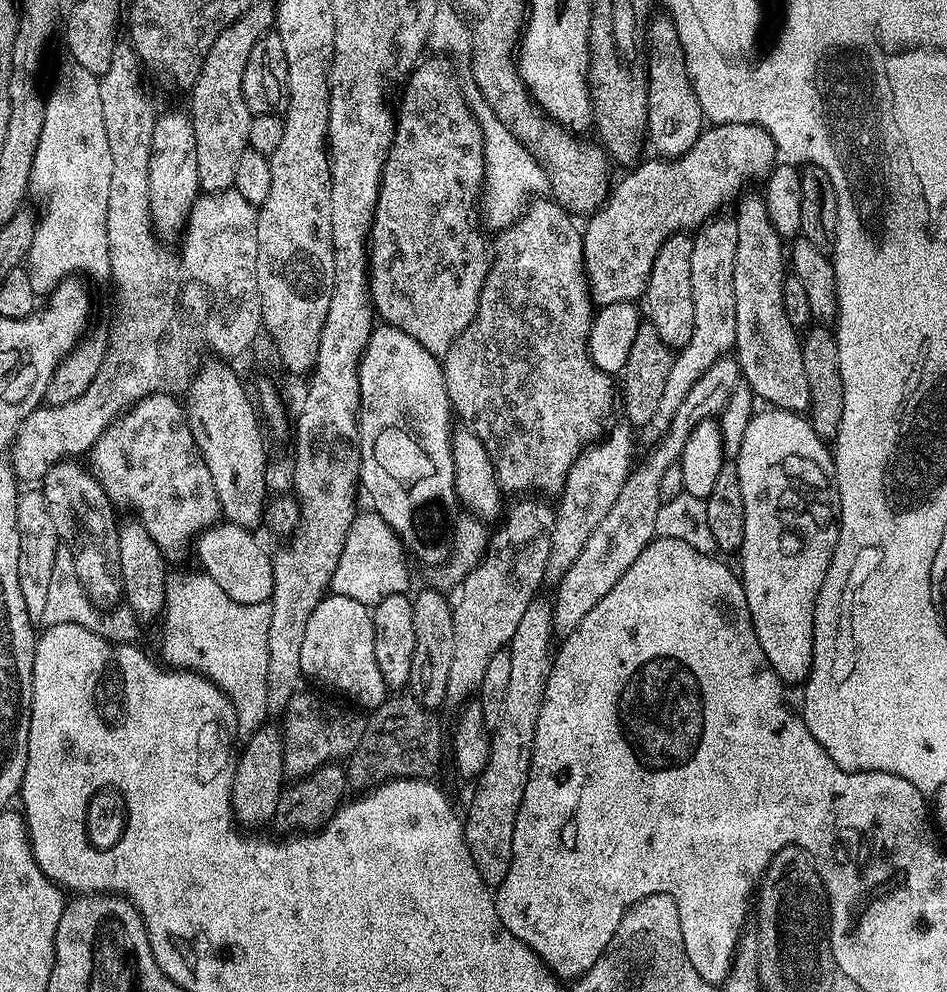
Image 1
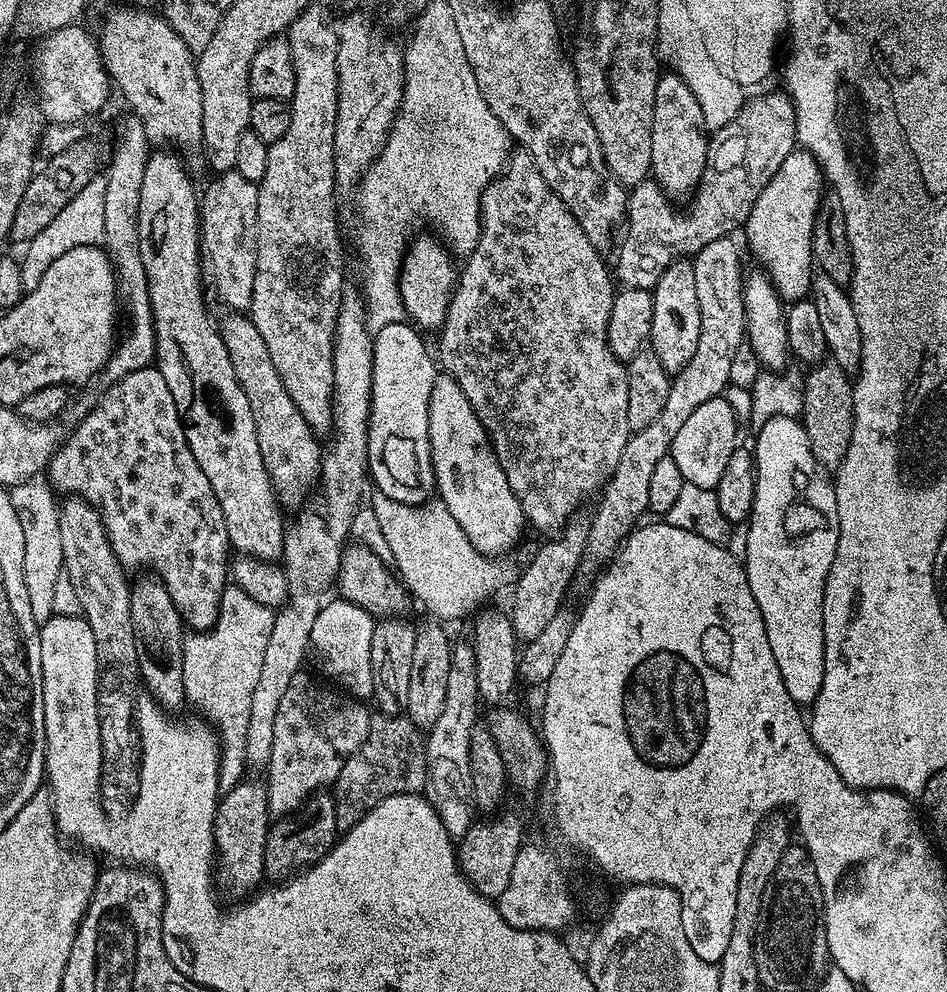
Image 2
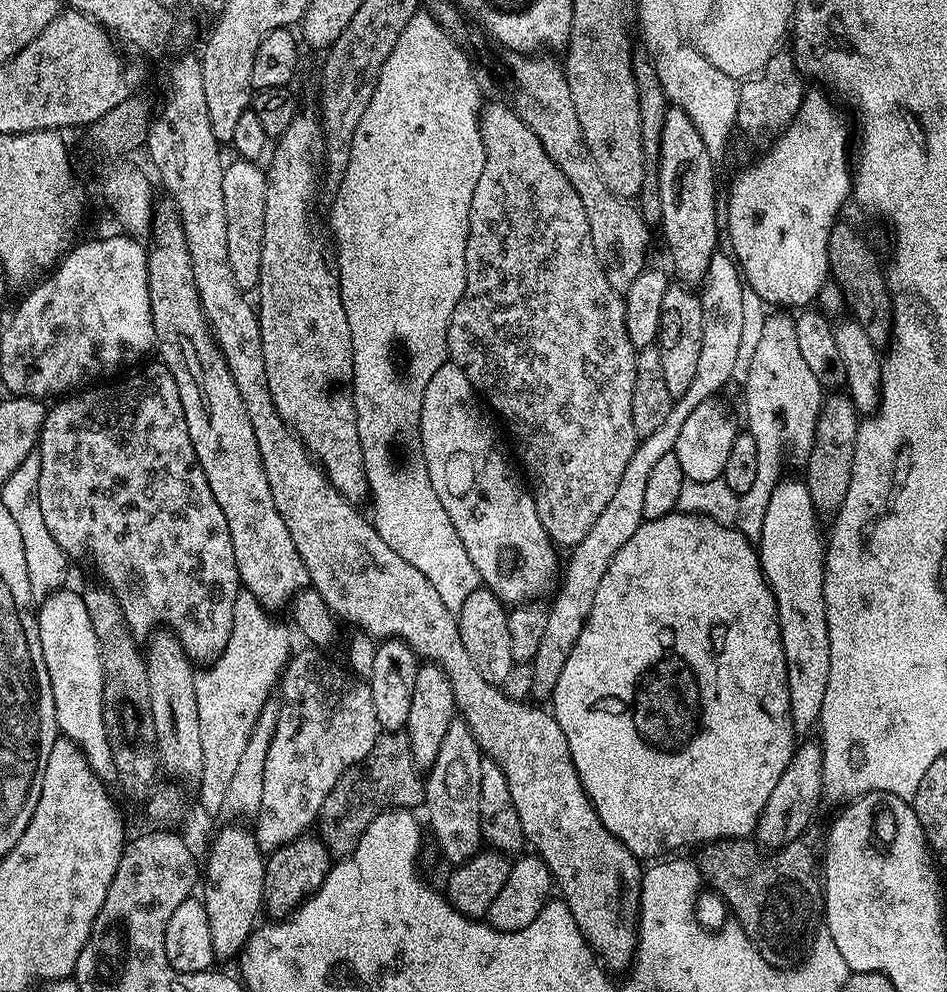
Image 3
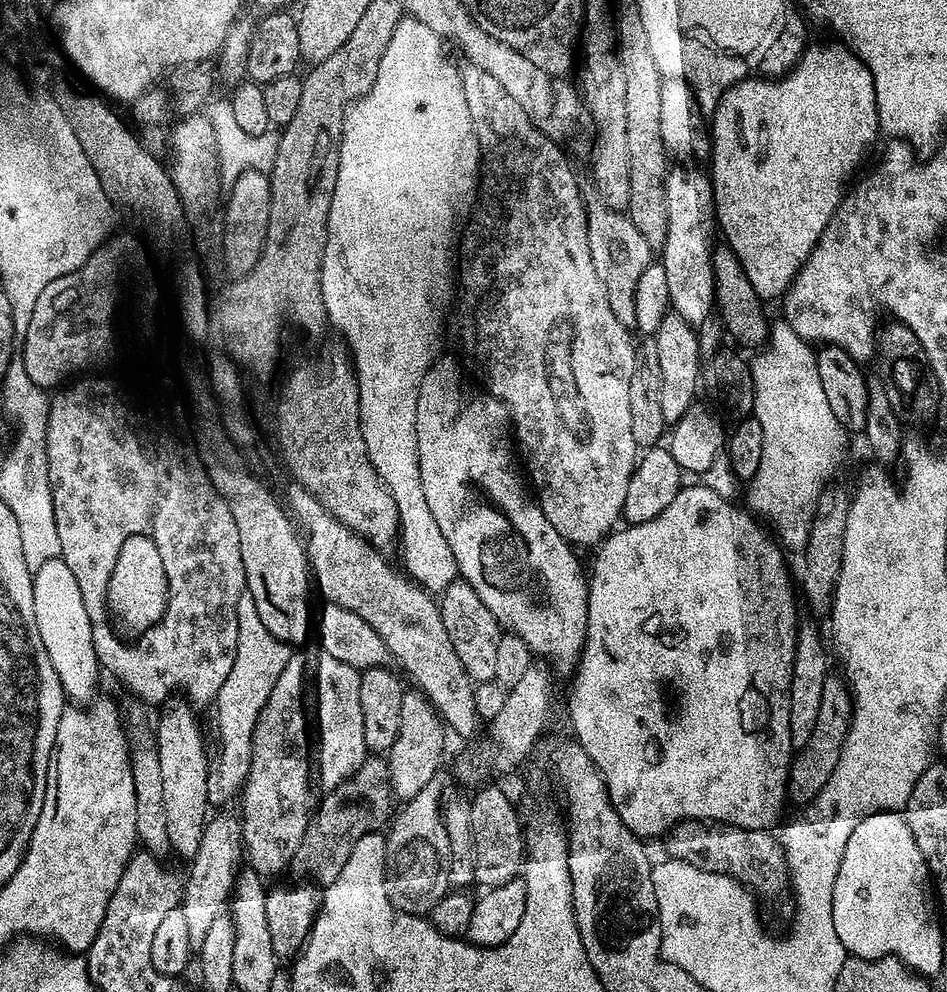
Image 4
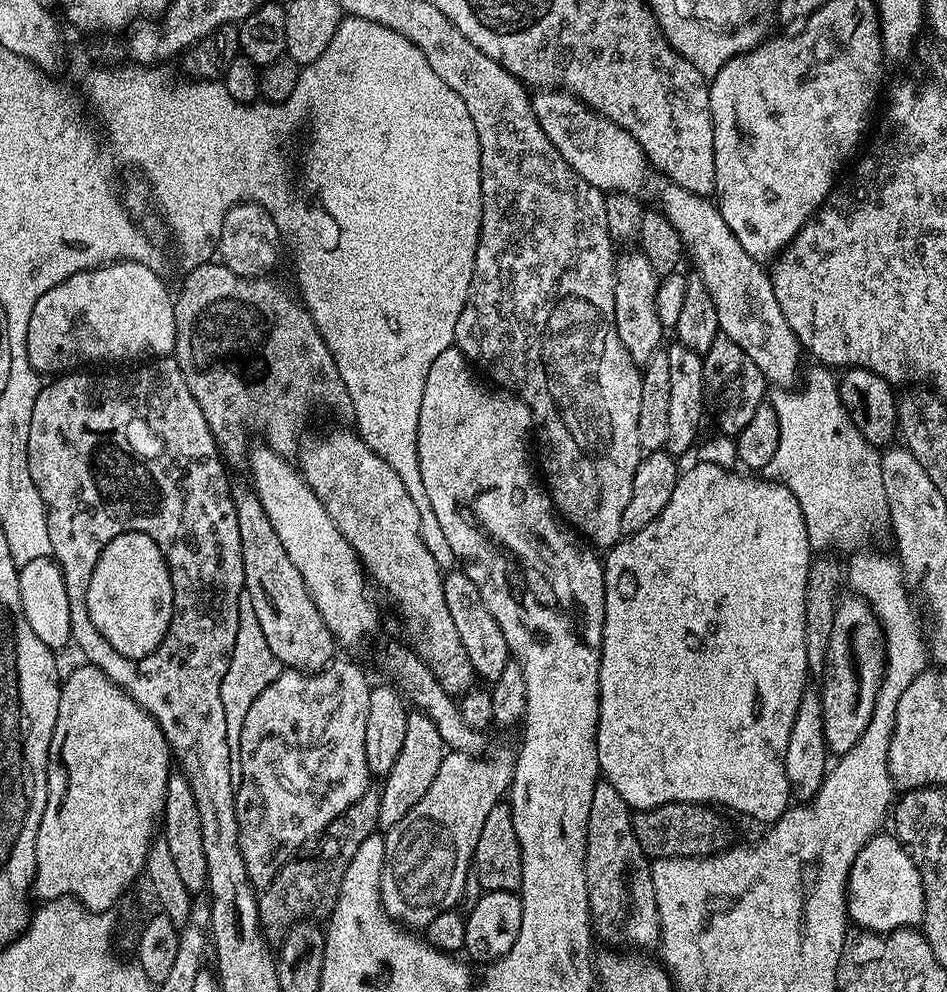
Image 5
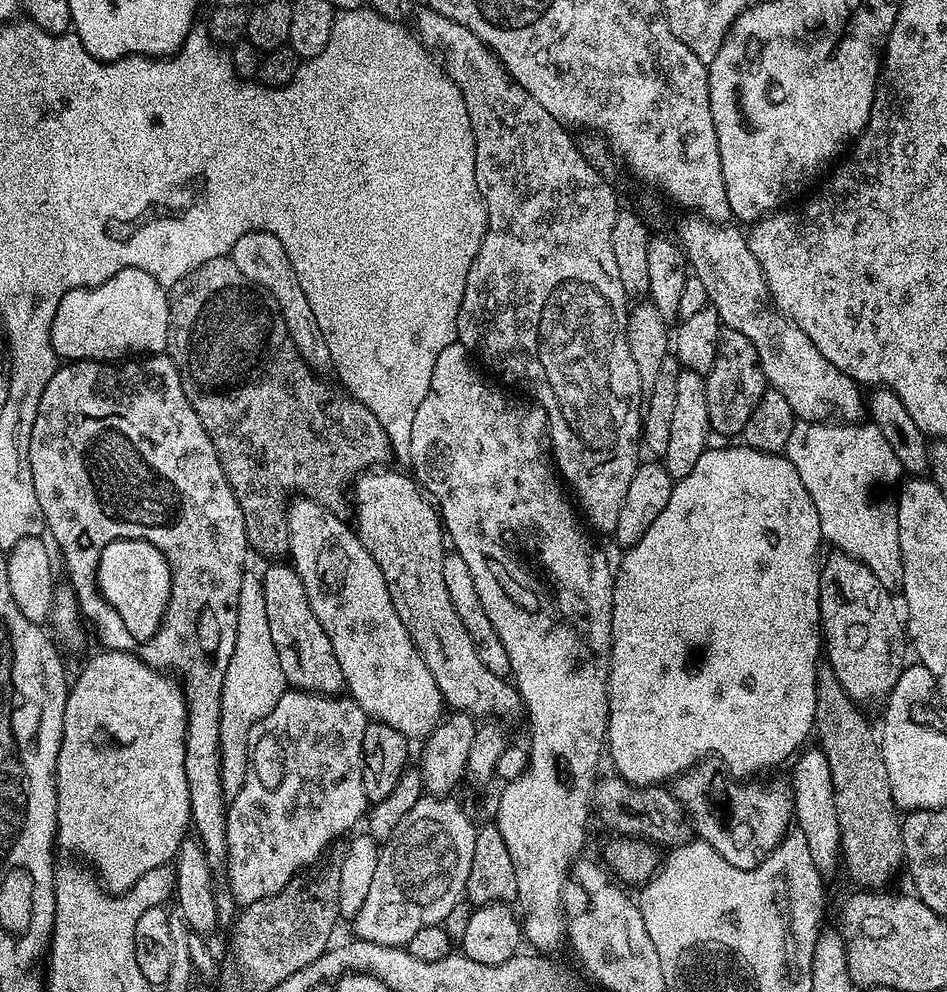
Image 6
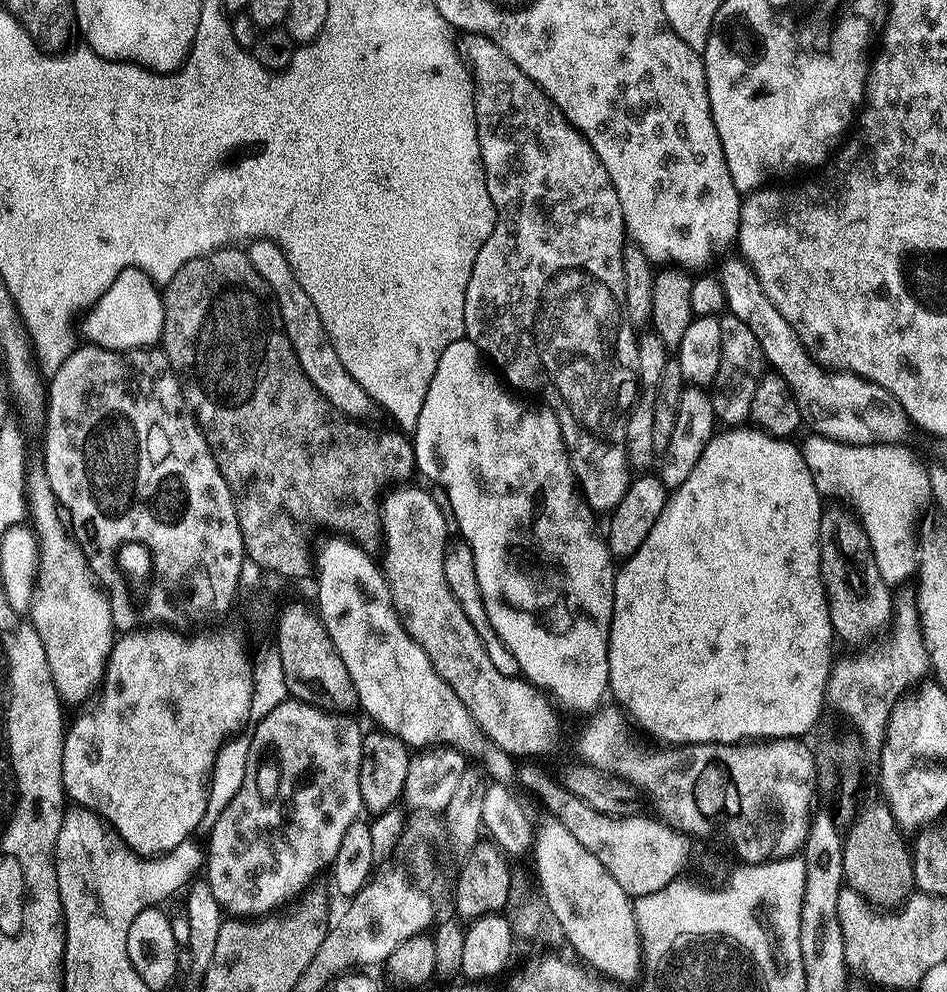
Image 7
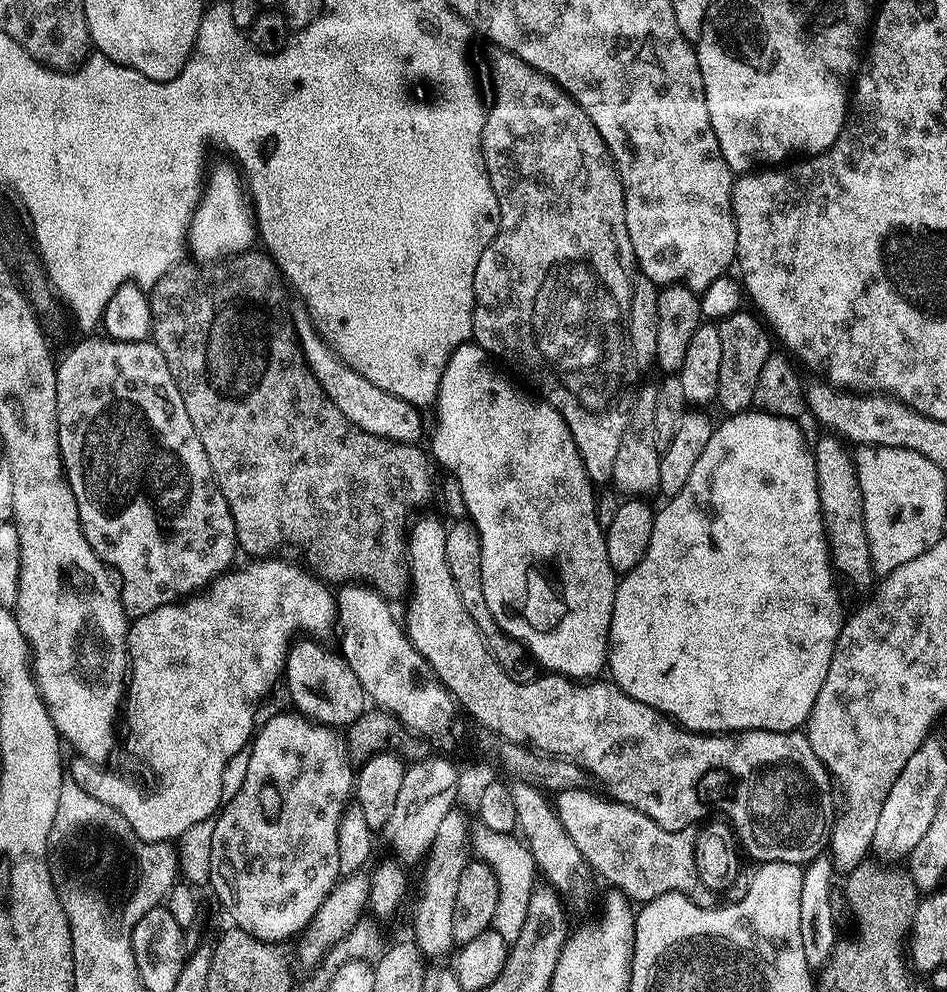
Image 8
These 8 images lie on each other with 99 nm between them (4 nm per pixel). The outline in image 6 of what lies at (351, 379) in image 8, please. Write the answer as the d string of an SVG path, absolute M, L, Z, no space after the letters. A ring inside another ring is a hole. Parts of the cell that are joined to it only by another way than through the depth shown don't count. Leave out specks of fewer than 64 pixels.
M247 232L234 242L230 258L238 270L258 288L264 289L272 301L276 303L276 309L282 314L286 322L286 330L290 334L290 342L298 350L298 354L317 374L324 374L332 368L330 358L330 346L326 346L326 337L322 334L322 329L318 327L318 321L314 319L314 309L310 306L310 301L298 286L298 278L294 274L294 266L290 266L290 258L286 258L286 250L282 250L282 242L274 238L274 234L269 232Z

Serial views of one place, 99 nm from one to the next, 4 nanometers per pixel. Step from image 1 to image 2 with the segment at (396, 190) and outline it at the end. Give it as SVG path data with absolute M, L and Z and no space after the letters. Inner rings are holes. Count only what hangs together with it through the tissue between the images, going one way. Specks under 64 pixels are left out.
M420 240L417 244L415 241L405 251L404 262L400 265L400 299L404 302L407 319L421 329L436 330L443 325L458 283L457 261L453 253L437 240Z

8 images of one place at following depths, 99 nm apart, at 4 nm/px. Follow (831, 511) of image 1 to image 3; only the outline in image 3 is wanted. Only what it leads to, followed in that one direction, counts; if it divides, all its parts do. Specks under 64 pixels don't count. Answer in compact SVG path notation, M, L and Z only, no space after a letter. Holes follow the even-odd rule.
M781 479L770 494L766 514L762 518L762 534L758 541L760 568L768 579L770 590L778 610L780 641L786 658L788 689L790 690L790 718L797 734L808 734L820 723L822 698L826 698L826 682L830 678L830 634L826 622L826 602L824 601L824 557L826 536L820 533L821 517L811 502L810 490L805 481Z

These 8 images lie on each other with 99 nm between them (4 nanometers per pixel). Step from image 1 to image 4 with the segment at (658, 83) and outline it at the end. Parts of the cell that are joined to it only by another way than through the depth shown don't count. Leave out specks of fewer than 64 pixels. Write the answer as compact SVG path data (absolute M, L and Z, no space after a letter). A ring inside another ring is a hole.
M673 167L666 178L666 204L670 209L670 222L662 249L664 287L668 289L671 311L700 330L711 321L708 319L718 308L712 265L712 254L718 244L718 225L711 175L705 169L703 172L700 168Z

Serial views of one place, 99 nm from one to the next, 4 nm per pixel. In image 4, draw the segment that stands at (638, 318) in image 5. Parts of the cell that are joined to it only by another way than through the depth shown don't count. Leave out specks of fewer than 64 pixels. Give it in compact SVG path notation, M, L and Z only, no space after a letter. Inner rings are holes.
M595 190L583 193L584 204L588 207L588 233L590 234L590 252L594 258L594 268L602 278L606 286L606 298L610 298L610 310L614 310L614 318L622 322L629 330L636 328L635 318L635 292L638 290L639 279L643 272L654 264L654 249L642 238L642 233L638 231L638 226L624 212L615 212L611 206L600 197L600 193Z

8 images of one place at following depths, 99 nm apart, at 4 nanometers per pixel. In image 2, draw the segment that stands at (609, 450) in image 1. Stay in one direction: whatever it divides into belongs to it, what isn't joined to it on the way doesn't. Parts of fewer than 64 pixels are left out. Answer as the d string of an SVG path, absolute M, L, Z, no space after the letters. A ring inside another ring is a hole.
M580 519L569 520L558 534L545 539L548 541L533 554L532 561L525 566L524 573L516 584L516 593L512 596L512 608L510 607L510 619L521 641L527 642L538 637L565 603L564 591L571 586L576 570L580 566L580 559L583 561L588 551L589 521Z

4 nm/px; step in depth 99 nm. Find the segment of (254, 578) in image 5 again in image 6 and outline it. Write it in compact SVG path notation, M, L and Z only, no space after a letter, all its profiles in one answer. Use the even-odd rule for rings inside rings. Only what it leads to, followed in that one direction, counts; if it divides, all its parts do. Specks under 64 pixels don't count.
M272 562L262 572L262 590L266 598L266 614L270 618L270 638L274 638L274 650L278 650L278 662L282 662L282 674L286 674L289 685L302 692L314 692L317 696L337 697L345 691L342 666L338 666L338 658L334 658L334 646L330 646L330 638L326 638L326 630L322 630L322 622L314 618L314 610L310 610L310 602L306 598L306 590L302 586L302 578L288 562Z

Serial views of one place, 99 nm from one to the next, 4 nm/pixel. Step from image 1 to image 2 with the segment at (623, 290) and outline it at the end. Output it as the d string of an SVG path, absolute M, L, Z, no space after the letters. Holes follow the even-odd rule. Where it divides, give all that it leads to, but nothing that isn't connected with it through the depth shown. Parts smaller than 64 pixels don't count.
M783 91L768 92L765 96L756 96L753 98L745 99L744 105L738 110L738 114L732 119L725 128L715 129L711 133L708 141L708 149L706 150L706 166L702 170L702 178L698 182L696 191L690 197L690 203L687 205L688 212L675 212L673 201L665 197L664 191L661 190L659 184L655 179L649 178L643 180L642 183L635 185L628 192L628 214L626 223L622 228L622 235L619 237L616 248L616 268L614 264L614 276L617 281L625 288L647 288L649 290L655 288L658 278L662 278L662 274L666 270L666 266L670 266L670 262L679 260L681 258L695 257L696 253L702 250L702 246L710 246L710 242L720 240L724 236L732 236L739 233L744 227L744 223L750 218L750 210L754 208L754 202L758 202L758 194L762 194L762 190L766 190L766 182L770 182L770 178L774 178L774 174L778 174L778 170L782 166L782 162L786 162L786 158L790 153L797 151L798 145L796 143L796 108L792 105L792 101L788 99Z

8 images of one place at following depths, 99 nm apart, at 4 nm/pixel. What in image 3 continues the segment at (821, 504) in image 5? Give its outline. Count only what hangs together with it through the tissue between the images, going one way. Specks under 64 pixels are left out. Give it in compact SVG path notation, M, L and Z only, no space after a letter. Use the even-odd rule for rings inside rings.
M776 310L773 313L773 316L766 317L759 325L762 330L759 345L755 348L750 374L747 375L746 382L742 385L744 412L748 415L746 431L754 438L754 442L758 442L758 471L756 477L754 477L754 482L750 486L750 490L746 490L746 494L739 496L740 505L738 506L738 514L734 524L735 527L740 529L740 533L743 536L748 537L753 542L760 539L762 518L766 514L766 506L770 502L770 494L782 479L780 459L784 456L784 447L789 444L794 451L801 452L801 454L810 452L812 443L815 440L815 428L819 420L820 408L826 397L822 391L821 381L814 376L810 367L806 366L806 361L802 358L801 351L798 350L795 319L784 310Z

